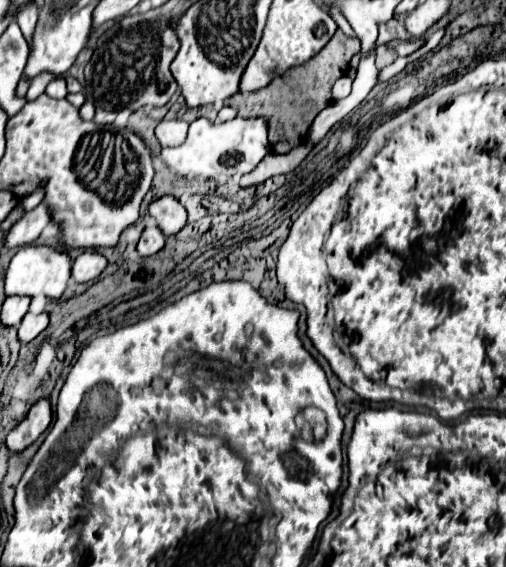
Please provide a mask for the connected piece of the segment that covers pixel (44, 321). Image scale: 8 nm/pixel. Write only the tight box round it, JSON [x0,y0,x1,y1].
[18,312,50,344]

